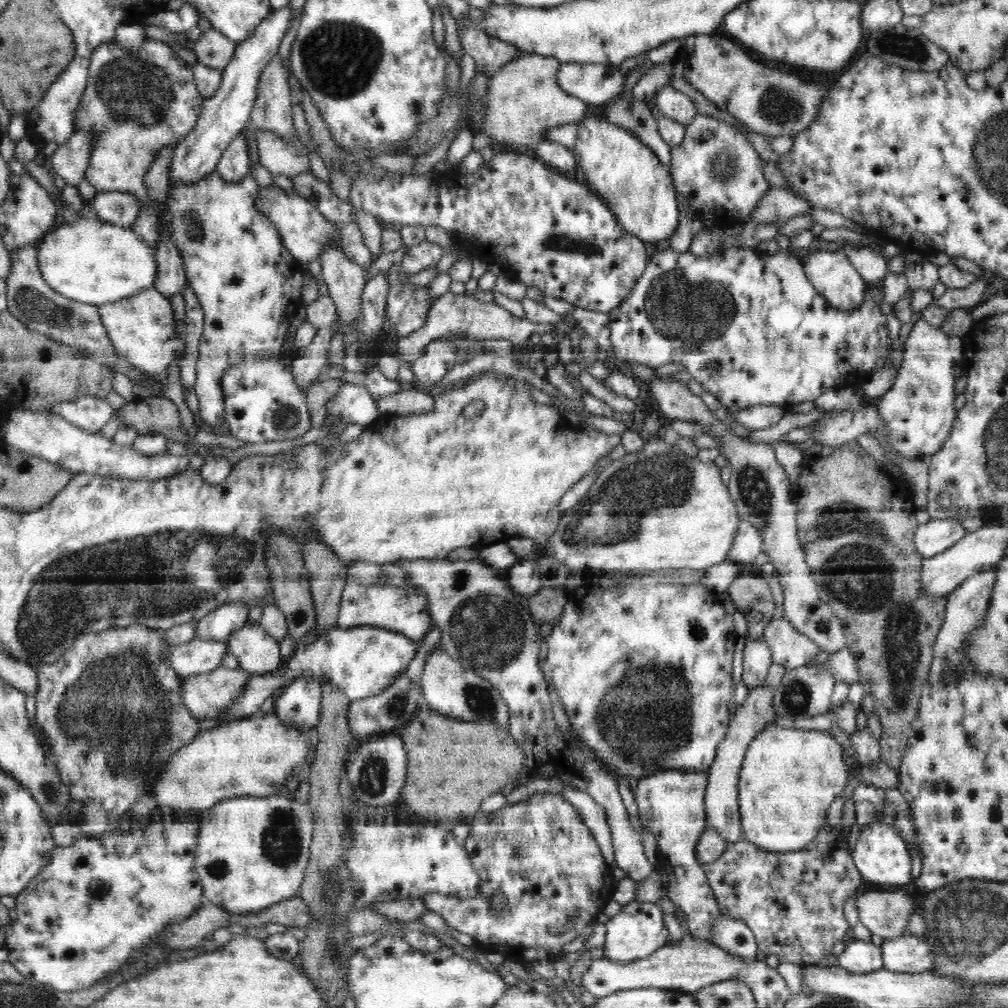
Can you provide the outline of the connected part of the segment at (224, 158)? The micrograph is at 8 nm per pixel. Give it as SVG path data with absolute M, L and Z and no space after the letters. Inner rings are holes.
M243 130L240 131L218 161L216 171L225 182L232 184L251 174L250 154Z

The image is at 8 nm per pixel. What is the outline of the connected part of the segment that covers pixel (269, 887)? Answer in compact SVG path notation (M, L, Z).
M278 794L263 797L237 796L221 800L218 804L213 804L206 811L208 818L206 822L201 824L198 842L195 846L195 870L199 875L200 885L203 887L203 897L205 901L210 901L222 907L225 912L246 915L256 914L255 912L263 911L274 904L278 904L278 902L299 895L310 862L310 845L313 835L313 814L306 800L299 803L298 801L287 799Z

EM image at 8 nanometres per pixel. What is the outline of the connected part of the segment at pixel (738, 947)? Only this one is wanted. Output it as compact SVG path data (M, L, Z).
M721 912L710 933L712 933L711 942L728 954L750 962L756 960L758 943L744 920L735 920Z

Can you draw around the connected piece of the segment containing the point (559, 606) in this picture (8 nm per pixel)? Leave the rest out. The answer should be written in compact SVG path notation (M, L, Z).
M542 587L527 600L530 607L529 613L538 625L549 622L553 626L562 618L566 604L568 604L566 592L562 588Z

